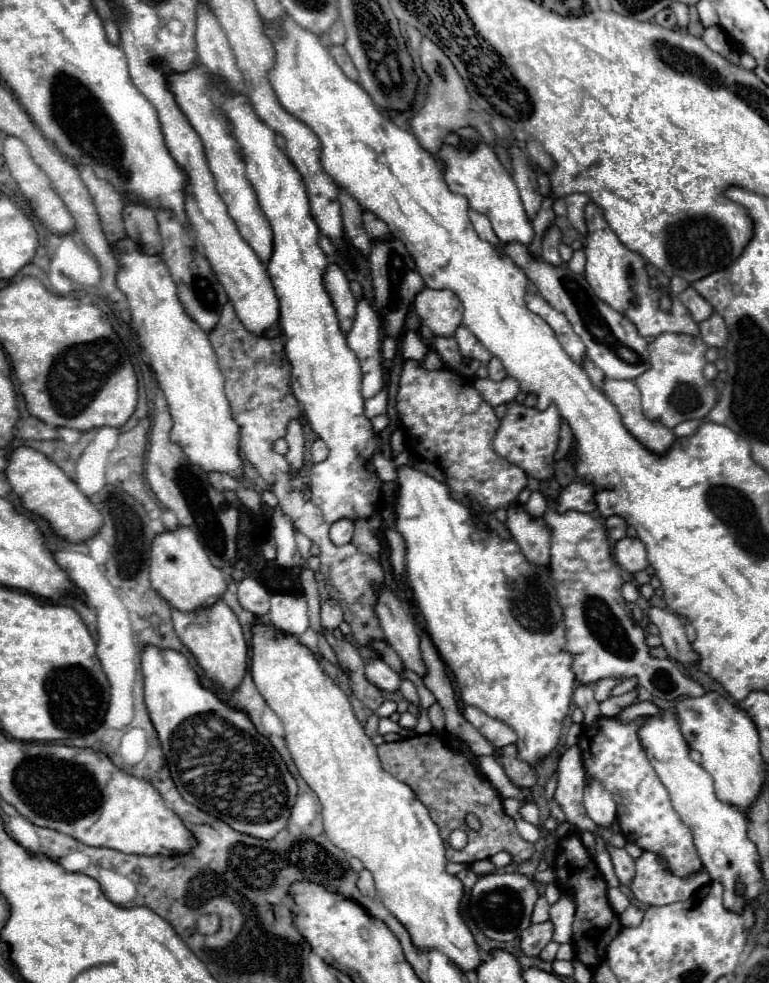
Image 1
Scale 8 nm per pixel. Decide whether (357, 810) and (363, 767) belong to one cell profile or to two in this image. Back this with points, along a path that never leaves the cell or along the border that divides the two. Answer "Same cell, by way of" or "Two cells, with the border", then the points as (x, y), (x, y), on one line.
Same cell, by way of (365, 800)

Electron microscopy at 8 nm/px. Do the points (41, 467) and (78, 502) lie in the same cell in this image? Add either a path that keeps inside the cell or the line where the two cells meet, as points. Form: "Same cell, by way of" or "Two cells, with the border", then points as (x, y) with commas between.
Same cell, by way of (75, 496)

